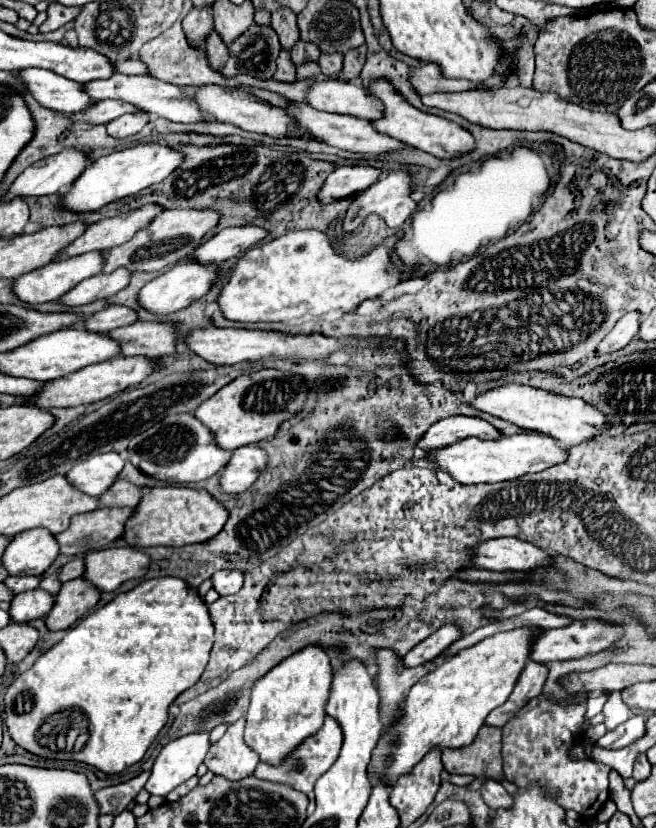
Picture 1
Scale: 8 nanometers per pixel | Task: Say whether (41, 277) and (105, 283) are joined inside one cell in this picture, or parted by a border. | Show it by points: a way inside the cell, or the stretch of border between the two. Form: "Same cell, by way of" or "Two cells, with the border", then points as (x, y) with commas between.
Two cells, with the border (58, 301), (58, 298), (64, 297), (68, 290), (74, 288), (82, 280), (103, 273)

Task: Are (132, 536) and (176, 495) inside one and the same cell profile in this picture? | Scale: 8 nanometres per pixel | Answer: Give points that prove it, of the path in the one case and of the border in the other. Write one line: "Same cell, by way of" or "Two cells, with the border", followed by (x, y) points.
Same cell, by way of (148, 507)

